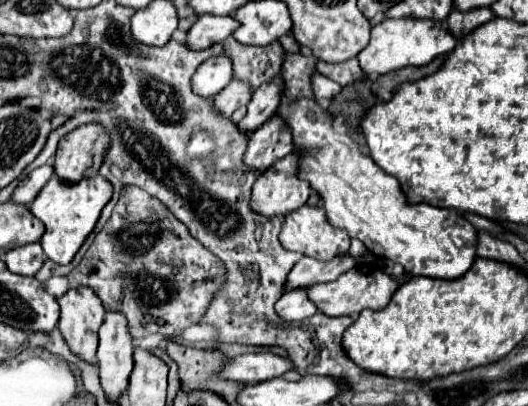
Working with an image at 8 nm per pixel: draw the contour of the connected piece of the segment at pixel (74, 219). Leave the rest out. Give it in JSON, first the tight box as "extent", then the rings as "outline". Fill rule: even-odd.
{"extent":[29,176,113,264],"outline":[[[53,176],[29,206],[29,210],[47,228],[41,238],[41,246],[47,258],[57,264],[69,264],[77,254],[77,250],[81,248],[81,244],[85,242],[85,238],[89,236],[89,232],[95,228],[99,214],[103,206],[111,200],[111,196],[113,196],[113,186],[109,184],[109,180],[101,176],[85,178],[79,180],[77,184],[65,184],[61,178]]]}

